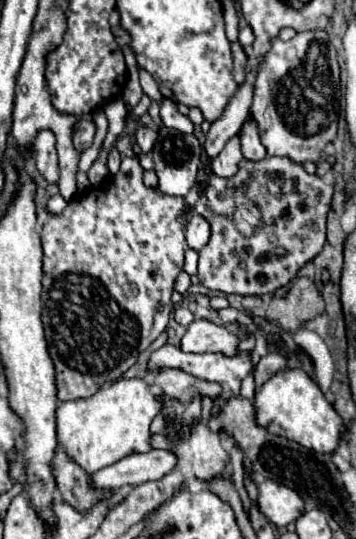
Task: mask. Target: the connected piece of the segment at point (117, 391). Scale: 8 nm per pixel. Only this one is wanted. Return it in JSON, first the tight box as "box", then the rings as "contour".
{"box":[56,379,162,473],"contour":[[[120,379],[110,387],[100,387],[90,399],[66,401],[56,409],[58,447],[86,473],[108,467],[126,455],[150,451],[150,423],[160,413],[162,403],[148,391],[142,379]]]}

